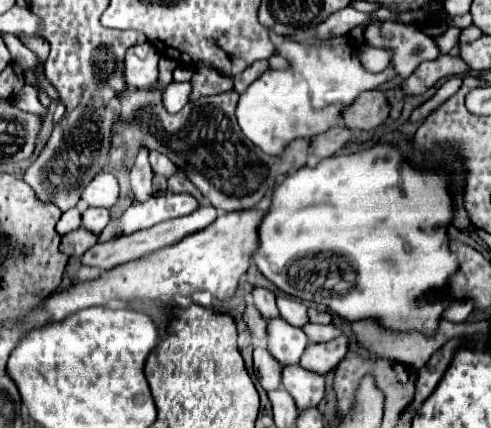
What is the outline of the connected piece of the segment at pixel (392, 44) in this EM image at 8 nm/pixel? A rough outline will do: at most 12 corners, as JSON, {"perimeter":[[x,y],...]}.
{"perimeter":[[371,23],[371,47],[395,51],[389,65],[407,79],[437,45],[417,25]]}

